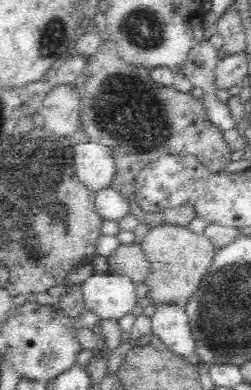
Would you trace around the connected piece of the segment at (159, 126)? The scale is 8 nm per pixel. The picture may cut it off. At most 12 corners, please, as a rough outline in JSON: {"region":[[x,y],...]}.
{"region":[[104,41],[73,82],[79,129],[107,146],[111,186],[146,228],[137,173],[162,155],[227,170],[232,149],[202,99],[160,86]]}

